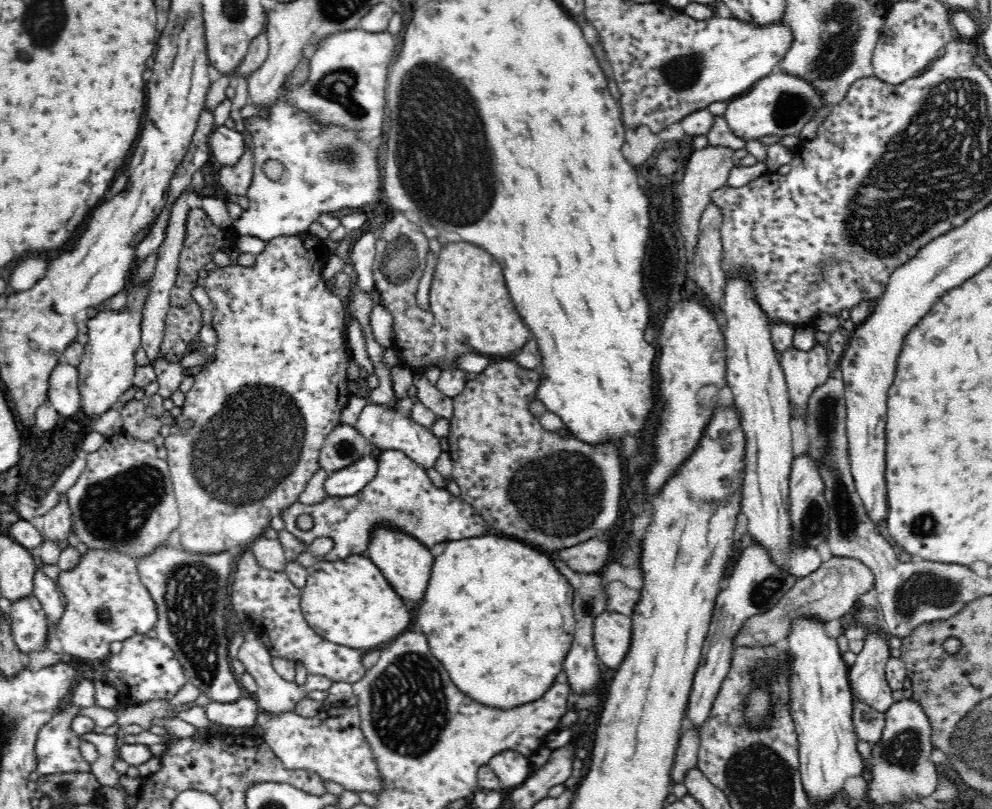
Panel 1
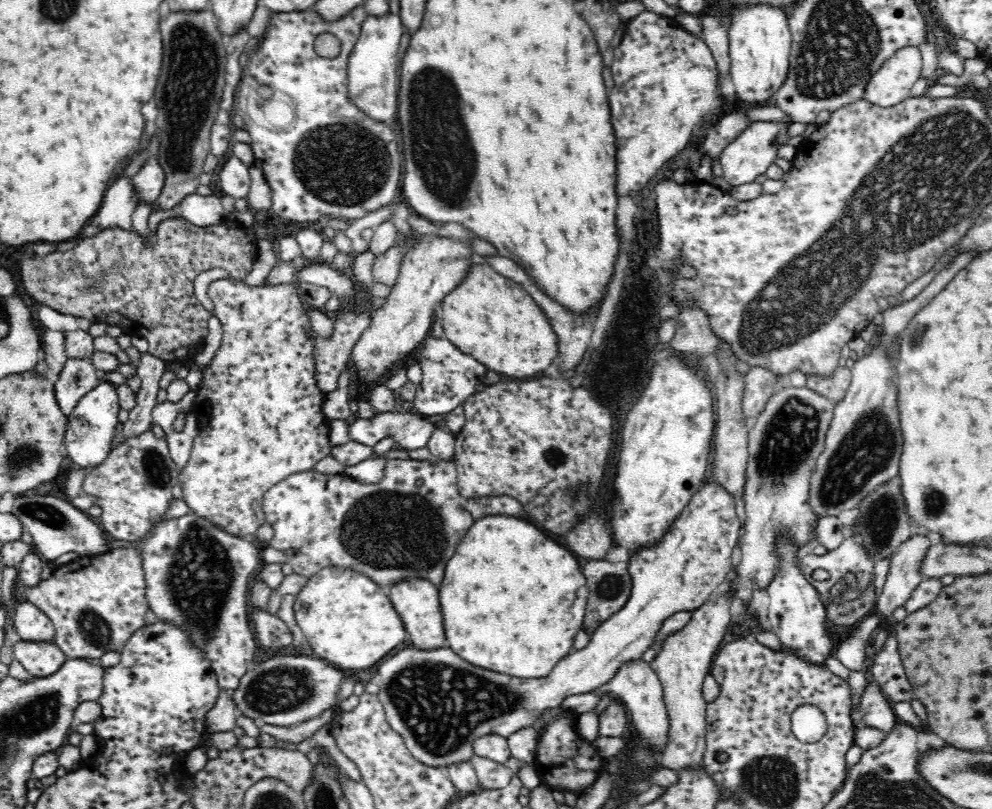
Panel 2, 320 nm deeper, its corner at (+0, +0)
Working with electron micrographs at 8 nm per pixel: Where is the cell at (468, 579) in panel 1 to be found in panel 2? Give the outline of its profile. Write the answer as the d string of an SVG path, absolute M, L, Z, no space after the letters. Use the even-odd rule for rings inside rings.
M488 514L484 518L478 518L466 532L466 536L461 539L456 554L450 558L450 564L446 566L444 582L439 590L439 603L441 604L442 614L444 616L444 628L446 628L446 642L448 648L454 650L460 658L468 660L470 664L476 664L486 670L496 670L496 672L506 672L506 674L518 676L520 678L538 678L548 676L559 660L570 654L570 648L573 647L574 636L578 630L583 628L585 619L585 610L587 598L589 597L586 578L582 574L582 568L578 560L560 544L550 540L542 530L538 530L534 524L522 520L524 517L508 516L507 514Z

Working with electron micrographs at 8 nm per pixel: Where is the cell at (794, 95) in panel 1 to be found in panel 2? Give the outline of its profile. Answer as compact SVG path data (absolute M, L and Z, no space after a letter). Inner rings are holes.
M754 121L745 131L742 131L719 156L723 178L732 187L754 182L758 176L764 174L776 158L776 146L795 143L788 139L788 125L774 123L774 121Z

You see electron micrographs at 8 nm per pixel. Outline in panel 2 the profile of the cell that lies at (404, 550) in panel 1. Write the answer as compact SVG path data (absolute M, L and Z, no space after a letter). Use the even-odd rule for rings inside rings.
M408 579L386 588L390 602L398 611L404 623L406 632L410 636L412 646L422 651L444 648L444 624L442 624L441 604L439 603L439 590L432 582L424 579Z

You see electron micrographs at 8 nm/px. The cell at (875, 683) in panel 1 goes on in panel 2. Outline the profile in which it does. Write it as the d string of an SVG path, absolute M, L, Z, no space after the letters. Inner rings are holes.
M913 535L898 546L891 557L889 573L874 610L878 610L882 616L890 616L896 608L905 606L905 602L924 580L921 564L932 544L926 536Z

